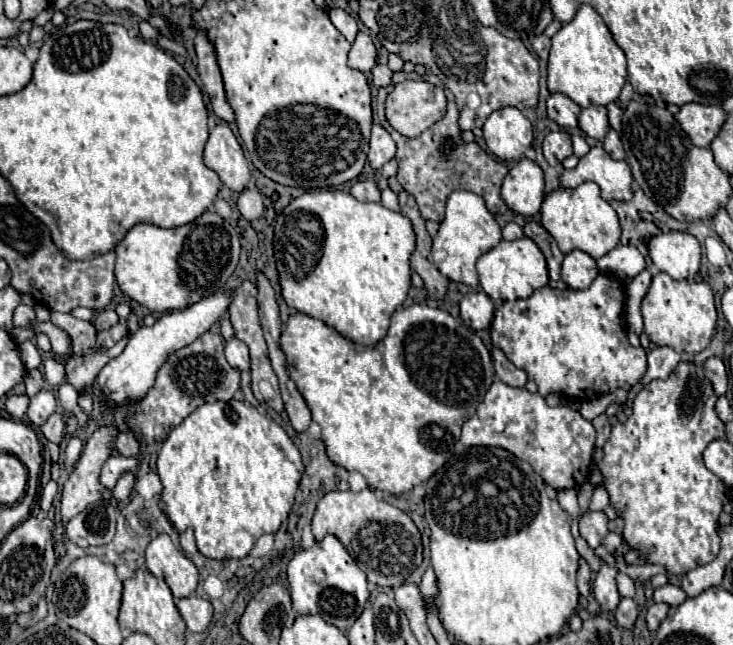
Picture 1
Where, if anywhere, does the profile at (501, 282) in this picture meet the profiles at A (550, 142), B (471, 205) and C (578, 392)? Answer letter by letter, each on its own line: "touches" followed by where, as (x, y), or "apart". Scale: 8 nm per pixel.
A: apart
B: touches (479, 257)
C: touches (522, 298)

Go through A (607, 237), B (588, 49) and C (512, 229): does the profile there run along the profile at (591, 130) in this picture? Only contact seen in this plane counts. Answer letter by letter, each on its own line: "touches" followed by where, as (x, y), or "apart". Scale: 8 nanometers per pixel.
A: apart
B: touches (593, 105)
C: apart

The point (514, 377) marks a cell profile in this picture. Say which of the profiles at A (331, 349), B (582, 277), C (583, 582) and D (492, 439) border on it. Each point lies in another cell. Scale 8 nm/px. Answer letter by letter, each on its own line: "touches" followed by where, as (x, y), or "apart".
A: touches (492, 363)
B: apart
C: apart
D: touches (508, 384)

